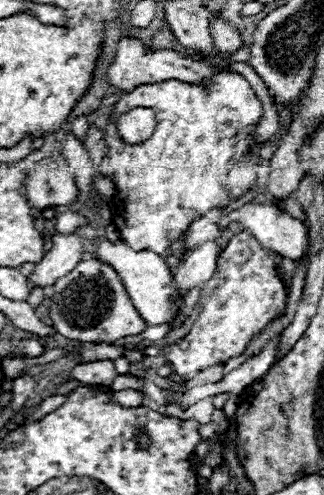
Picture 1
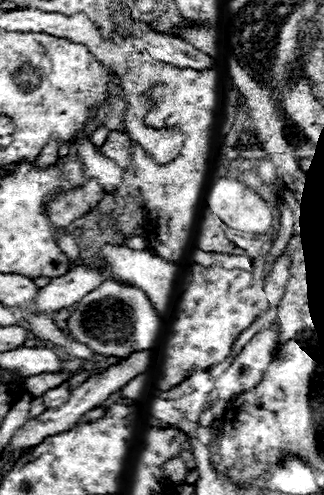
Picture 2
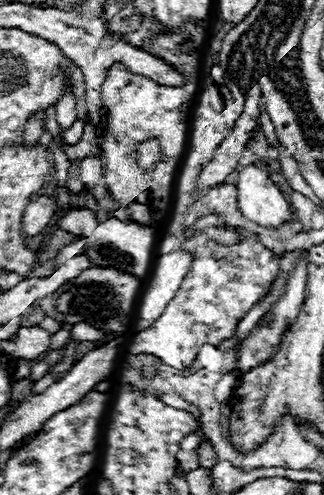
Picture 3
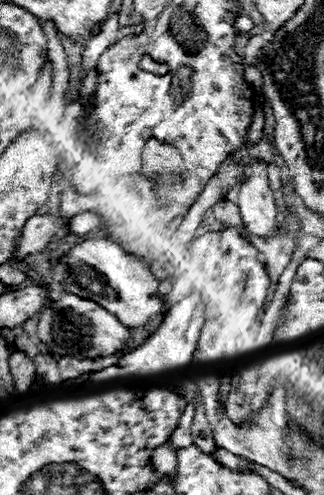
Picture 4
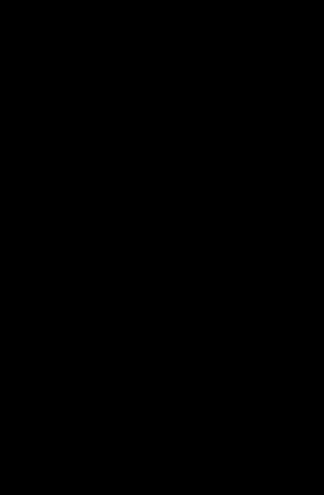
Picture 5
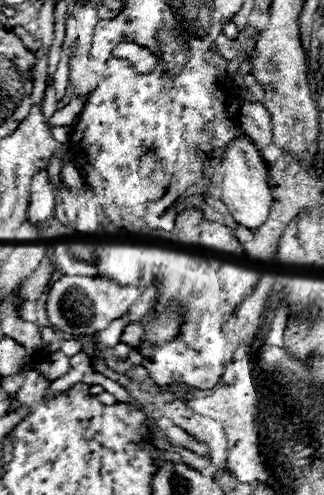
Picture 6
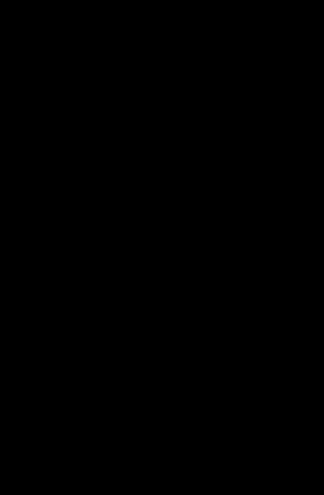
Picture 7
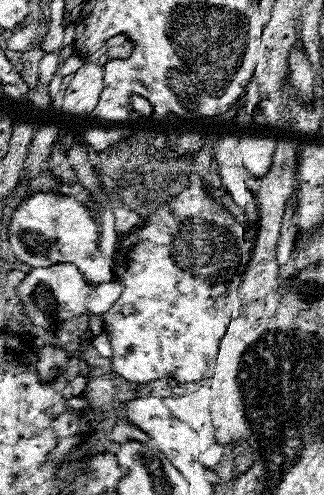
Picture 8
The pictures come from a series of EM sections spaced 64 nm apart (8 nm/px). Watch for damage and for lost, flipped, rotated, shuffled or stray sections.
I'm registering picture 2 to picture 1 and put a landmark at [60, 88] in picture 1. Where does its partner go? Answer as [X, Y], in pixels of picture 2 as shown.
[85, 103]

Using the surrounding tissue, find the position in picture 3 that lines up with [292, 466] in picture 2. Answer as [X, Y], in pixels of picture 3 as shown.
[298, 443]

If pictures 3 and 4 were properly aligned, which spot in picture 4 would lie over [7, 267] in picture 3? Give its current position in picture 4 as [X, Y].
[18, 269]

